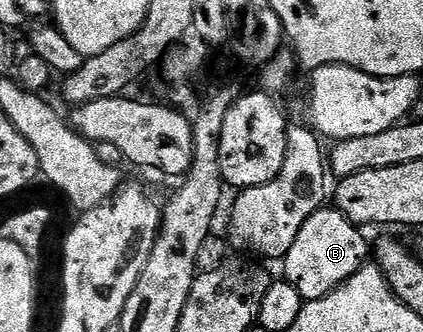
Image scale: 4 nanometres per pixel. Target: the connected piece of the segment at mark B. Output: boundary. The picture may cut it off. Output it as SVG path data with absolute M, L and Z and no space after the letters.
M336 209L329 210L316 211L304 221L284 260L285 282L291 283L304 301L322 299L332 293L361 269L365 260L362 258L368 255L368 243L366 247L365 237L358 232L361 230Z

